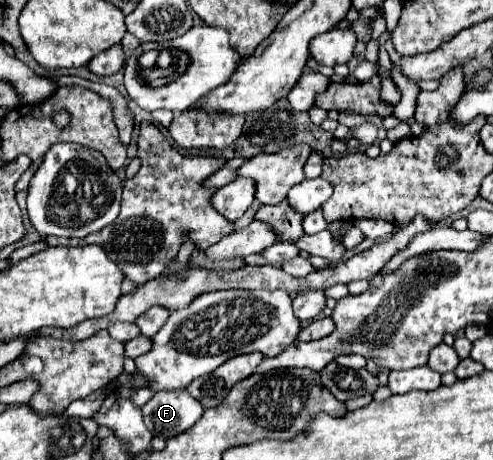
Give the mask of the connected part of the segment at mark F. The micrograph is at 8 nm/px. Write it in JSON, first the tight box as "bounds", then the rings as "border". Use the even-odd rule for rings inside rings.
{"bounds":[141,391,203,439],"border":[[[187,391],[155,393],[141,411],[147,429],[151,429],[153,435],[161,435],[165,439],[187,431],[203,415],[203,407]]]}

